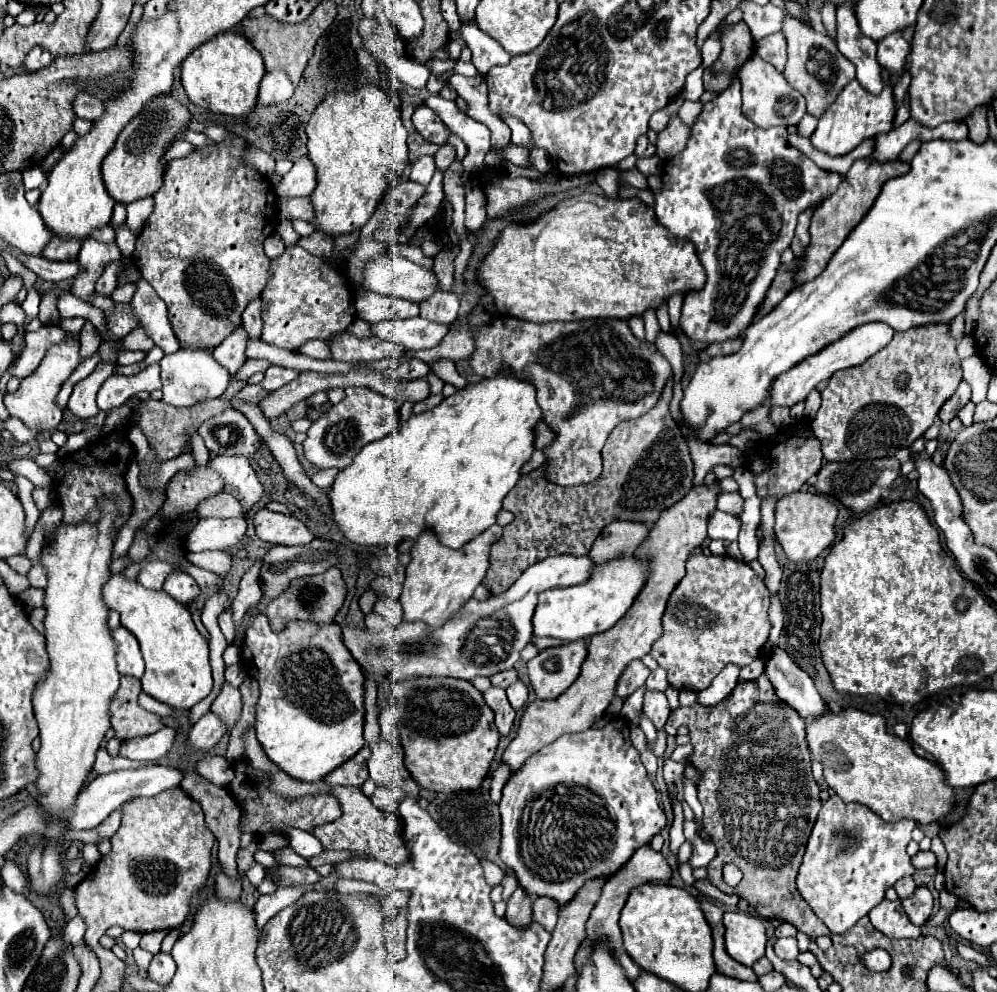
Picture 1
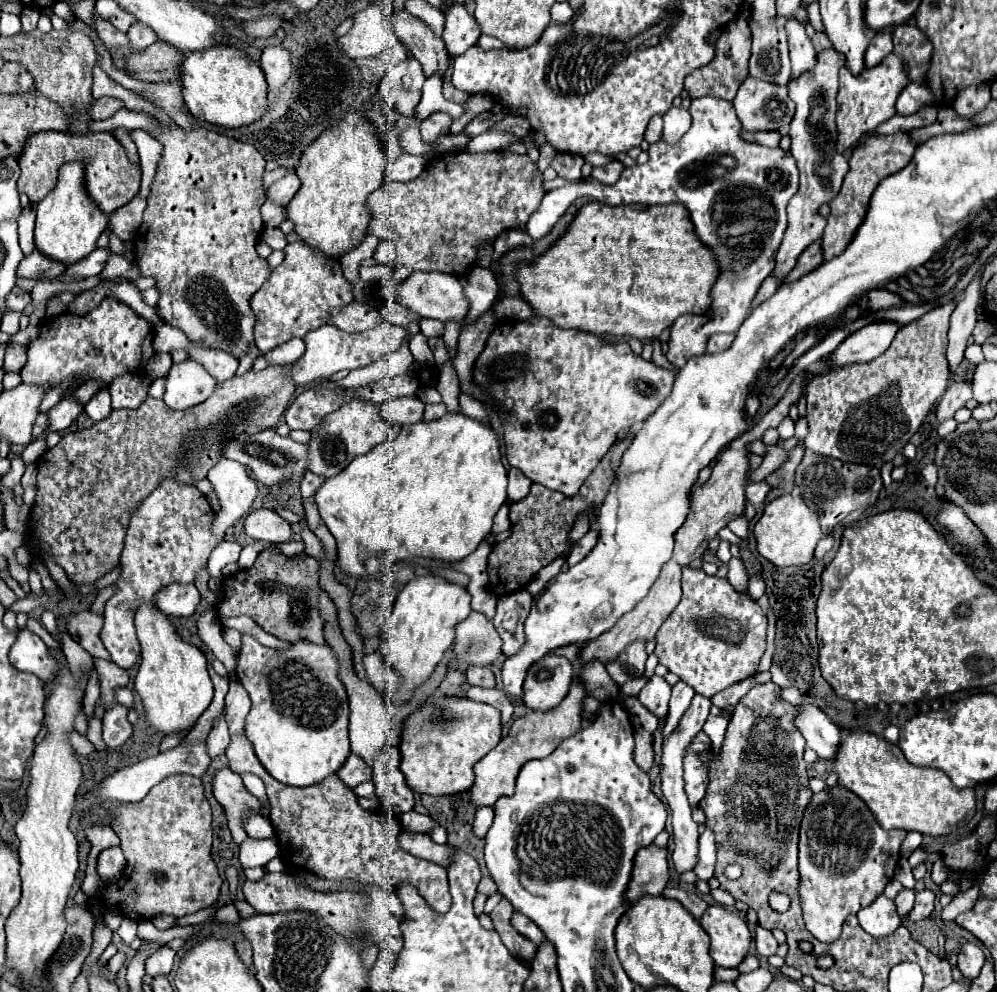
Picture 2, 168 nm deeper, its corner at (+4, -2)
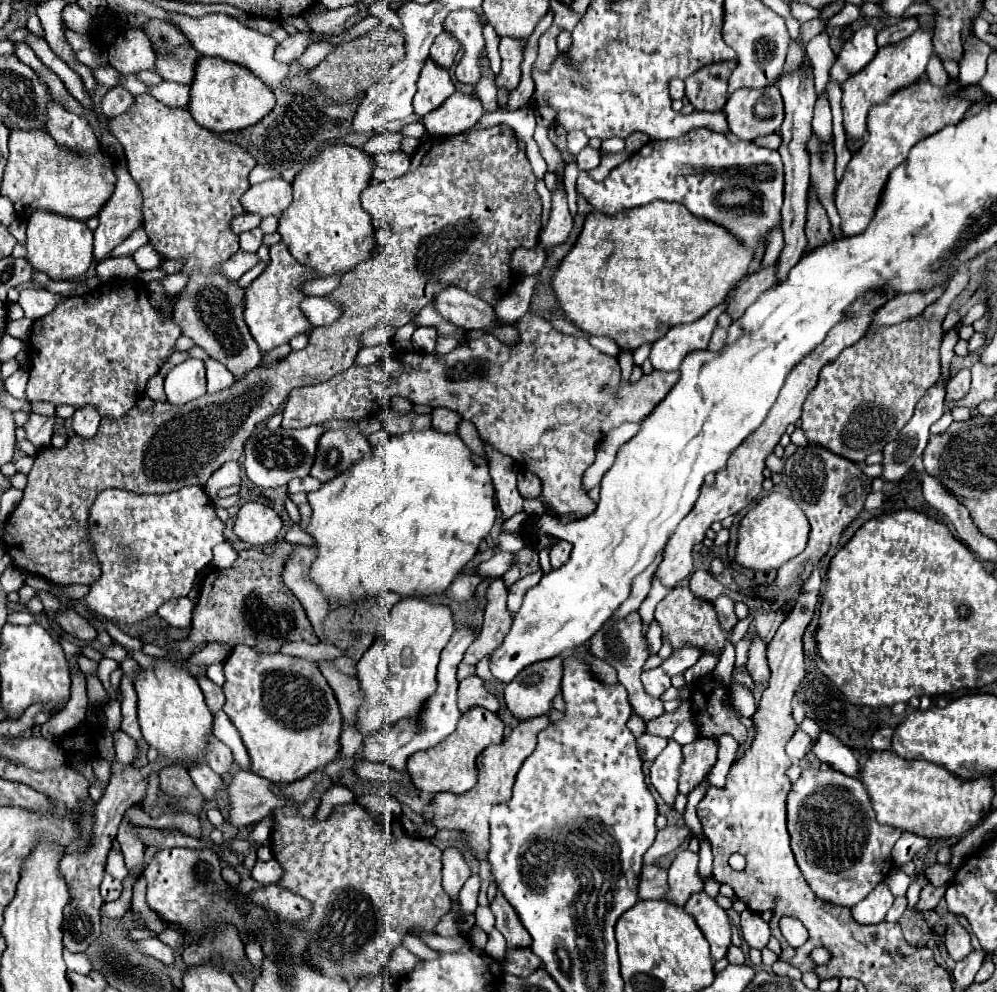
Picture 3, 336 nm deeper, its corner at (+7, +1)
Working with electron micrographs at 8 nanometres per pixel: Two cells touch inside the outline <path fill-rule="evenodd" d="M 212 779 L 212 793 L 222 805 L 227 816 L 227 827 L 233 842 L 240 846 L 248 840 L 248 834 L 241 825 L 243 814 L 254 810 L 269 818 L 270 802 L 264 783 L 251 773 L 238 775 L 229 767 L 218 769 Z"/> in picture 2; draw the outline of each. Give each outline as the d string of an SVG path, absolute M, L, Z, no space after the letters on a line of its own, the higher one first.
M229 767L218 769L212 779L212 793L216 801L222 805L227 816L227 827L233 842L240 846L248 840L248 834L241 825L243 814L254 810L261 814L261 801L246 790L241 775L234 773Z
M244 773L241 775L241 778L246 790L249 791L253 797L256 797L256 799L261 801L262 817L269 818L271 807L264 783L258 777L251 775L251 773Z

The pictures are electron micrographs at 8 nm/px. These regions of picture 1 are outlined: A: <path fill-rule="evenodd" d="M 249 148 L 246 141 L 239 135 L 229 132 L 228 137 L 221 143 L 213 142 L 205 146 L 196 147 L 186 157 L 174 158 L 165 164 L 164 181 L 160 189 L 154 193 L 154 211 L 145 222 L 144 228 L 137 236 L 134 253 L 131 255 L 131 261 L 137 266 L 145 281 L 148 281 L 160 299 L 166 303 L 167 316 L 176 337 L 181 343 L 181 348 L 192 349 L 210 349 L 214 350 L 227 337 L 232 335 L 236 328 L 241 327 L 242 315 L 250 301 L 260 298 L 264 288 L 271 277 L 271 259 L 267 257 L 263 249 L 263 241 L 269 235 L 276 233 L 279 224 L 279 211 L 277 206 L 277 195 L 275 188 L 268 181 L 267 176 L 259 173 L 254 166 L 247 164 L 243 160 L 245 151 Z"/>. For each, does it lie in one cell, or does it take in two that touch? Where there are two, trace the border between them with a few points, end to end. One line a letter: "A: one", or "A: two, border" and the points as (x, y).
A: one

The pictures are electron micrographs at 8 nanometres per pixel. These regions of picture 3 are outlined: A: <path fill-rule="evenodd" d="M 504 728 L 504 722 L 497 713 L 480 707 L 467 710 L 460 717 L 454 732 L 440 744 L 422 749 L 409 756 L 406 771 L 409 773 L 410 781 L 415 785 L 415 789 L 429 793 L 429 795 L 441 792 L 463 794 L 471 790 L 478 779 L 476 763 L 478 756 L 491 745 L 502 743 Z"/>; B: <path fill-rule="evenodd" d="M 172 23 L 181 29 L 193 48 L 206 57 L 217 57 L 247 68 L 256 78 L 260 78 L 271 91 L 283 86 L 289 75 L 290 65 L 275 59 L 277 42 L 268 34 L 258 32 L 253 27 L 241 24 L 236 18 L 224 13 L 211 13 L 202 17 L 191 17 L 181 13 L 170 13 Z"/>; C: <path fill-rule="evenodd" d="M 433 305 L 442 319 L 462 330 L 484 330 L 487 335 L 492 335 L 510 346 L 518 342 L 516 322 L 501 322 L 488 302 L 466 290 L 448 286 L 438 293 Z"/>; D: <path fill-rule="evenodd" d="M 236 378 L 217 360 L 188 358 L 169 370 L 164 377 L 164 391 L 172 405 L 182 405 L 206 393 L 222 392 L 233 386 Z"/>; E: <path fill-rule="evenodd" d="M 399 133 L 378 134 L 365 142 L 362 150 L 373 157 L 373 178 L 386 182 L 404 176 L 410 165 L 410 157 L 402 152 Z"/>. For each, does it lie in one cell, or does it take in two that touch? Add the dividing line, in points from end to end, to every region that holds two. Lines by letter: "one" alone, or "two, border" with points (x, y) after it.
A: one
B: one
C: one
D: two, border (204, 362), (205, 377), (206, 392)
E: two, border (400, 150), (384, 151), (377, 153), (373, 157)

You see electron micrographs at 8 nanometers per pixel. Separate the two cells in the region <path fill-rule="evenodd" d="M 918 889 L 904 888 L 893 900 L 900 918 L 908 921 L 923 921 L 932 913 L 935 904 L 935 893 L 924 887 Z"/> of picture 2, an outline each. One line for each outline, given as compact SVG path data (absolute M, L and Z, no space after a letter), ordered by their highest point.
M924 887L920 888L920 890L919 888L916 889L914 907L908 912L907 917L904 918L905 920L912 922L923 921L932 913L935 899L937 899L935 893Z
M904 888L896 895L895 899L893 900L897 907L898 915L900 915L900 918L906 918L908 912L912 910L912 907L914 907L915 892L916 889Z

